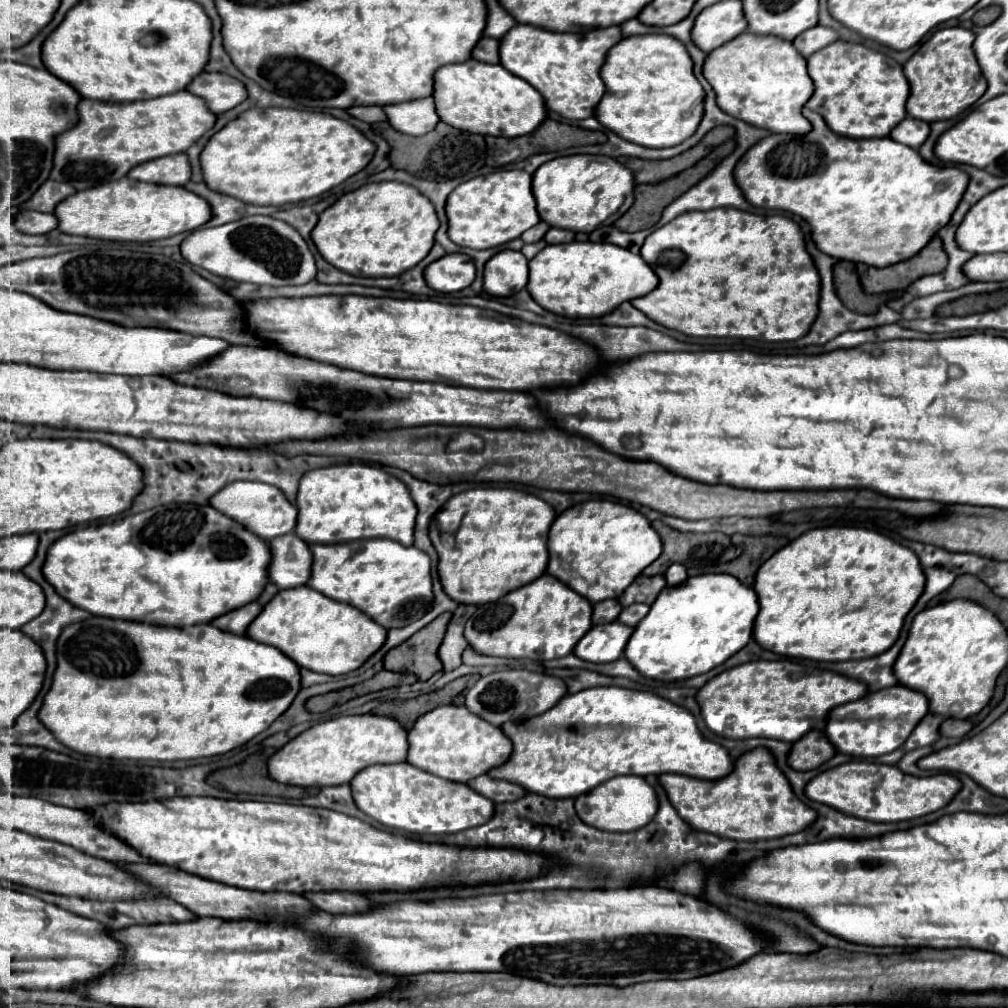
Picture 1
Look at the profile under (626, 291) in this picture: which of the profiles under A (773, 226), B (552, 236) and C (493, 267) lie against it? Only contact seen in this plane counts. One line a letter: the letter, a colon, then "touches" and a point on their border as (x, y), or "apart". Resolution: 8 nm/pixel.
A: touches (655, 275)
B: touches (561, 243)
C: touches (528, 274)

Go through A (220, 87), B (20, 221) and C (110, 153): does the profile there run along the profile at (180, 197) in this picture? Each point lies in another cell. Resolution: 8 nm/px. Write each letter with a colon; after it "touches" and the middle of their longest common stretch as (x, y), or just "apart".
A: apart
B: touches (56, 218)
C: touches (101, 184)

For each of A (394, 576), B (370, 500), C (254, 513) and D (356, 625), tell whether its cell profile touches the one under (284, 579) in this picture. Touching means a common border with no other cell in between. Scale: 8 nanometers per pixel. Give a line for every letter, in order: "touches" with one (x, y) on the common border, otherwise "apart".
A: touches (311, 564)
B: touches (300, 537)
C: touches (281, 535)
D: touches (293, 587)

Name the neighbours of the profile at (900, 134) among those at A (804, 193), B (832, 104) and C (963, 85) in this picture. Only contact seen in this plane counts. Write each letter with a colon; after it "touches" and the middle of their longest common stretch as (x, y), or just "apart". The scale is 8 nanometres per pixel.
A: touches (901, 143)
B: touches (896, 125)
C: touches (919, 119)

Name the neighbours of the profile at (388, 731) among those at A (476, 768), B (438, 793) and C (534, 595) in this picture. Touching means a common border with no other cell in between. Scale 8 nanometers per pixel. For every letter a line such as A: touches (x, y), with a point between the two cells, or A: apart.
A: touches (407, 745)
B: touches (375, 764)
C: apart

